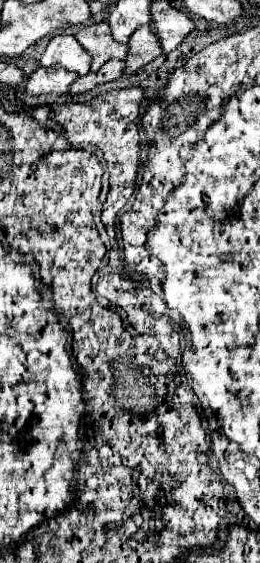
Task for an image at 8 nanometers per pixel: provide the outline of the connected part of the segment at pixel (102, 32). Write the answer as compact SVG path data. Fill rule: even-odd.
M94 23L94 25L84 25L78 27L76 35L78 43L92 55L92 71L98 71L108 59L124 59L128 47L114 41L110 35L108 23Z

